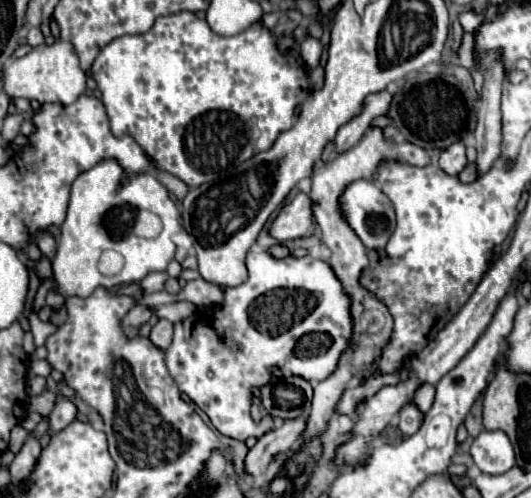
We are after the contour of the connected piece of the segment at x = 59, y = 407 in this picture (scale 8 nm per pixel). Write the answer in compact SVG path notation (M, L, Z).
M58 399L56 407L48 415L48 431L50 431L50 435L56 435L64 427L68 427L76 419L76 413L78 413L78 409L70 399Z

